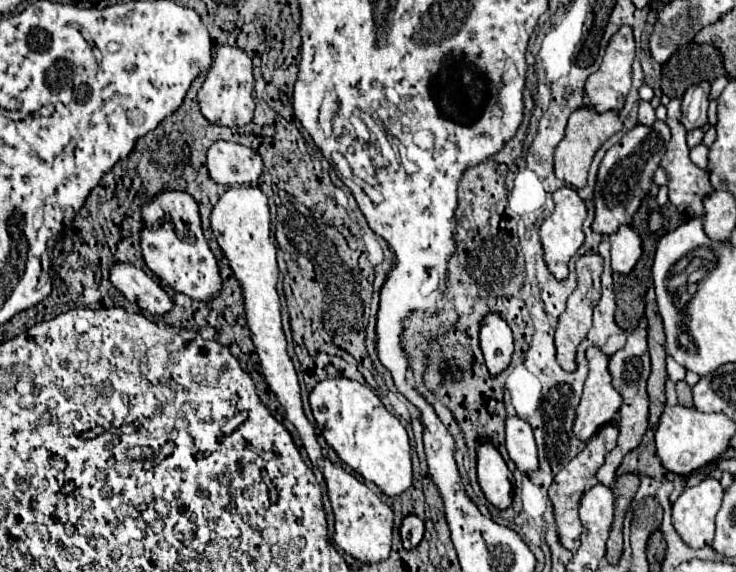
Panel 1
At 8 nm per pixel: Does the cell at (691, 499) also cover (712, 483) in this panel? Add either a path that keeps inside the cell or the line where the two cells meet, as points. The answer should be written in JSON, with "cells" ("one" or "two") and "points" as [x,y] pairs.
{"cells":"one","points":[[698,490]]}

